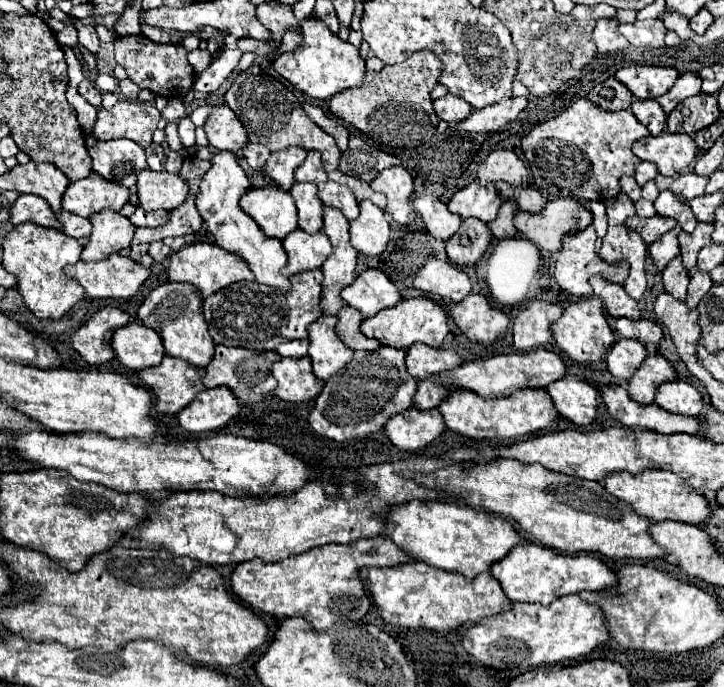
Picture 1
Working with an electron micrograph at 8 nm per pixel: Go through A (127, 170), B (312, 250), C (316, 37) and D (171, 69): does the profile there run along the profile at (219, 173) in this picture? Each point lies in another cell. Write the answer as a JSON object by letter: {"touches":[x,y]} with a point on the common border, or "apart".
{"A":"apart","B":{"touches":[285,261]},"C":"apart","D":"apart"}

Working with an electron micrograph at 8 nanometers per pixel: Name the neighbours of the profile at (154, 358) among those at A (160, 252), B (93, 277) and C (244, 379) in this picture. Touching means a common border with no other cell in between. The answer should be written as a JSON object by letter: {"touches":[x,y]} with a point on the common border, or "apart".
{"A":"apart","B":"apart","C":"apart"}

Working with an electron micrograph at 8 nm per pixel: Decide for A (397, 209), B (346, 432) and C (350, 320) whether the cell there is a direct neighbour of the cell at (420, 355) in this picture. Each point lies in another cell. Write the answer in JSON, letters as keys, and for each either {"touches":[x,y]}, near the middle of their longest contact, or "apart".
{"A":"apart","B":{"touches":[407,367]},"C":"apart"}

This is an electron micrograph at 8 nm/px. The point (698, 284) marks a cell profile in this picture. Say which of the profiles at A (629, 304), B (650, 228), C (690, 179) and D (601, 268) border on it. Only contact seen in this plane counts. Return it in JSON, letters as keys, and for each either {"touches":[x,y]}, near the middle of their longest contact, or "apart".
{"A":"apart","B":"apart","C":"apart","D":"apart"}

